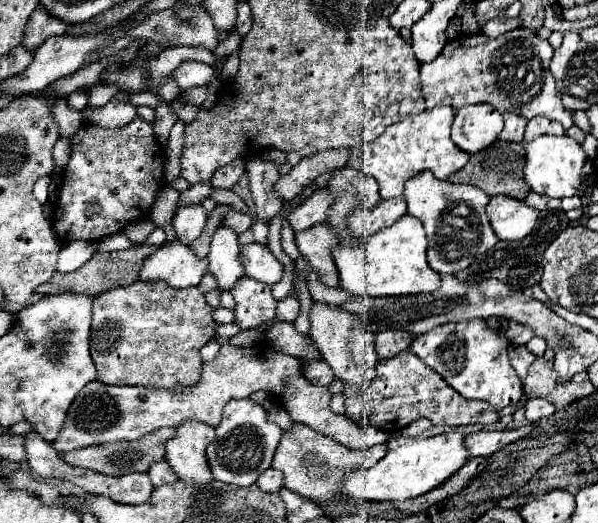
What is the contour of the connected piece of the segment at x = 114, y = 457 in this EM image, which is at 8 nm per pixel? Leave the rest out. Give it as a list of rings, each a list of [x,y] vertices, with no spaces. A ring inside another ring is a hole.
[[[173,427],[159,429],[151,435],[141,437],[139,441],[121,441],[121,443],[105,443],[97,447],[87,447],[87,449],[75,449],[73,453],[63,453],[61,457],[75,467],[83,469],[93,469],[97,473],[105,475],[123,475],[123,473],[135,473],[135,471],[147,471],[155,461],[161,461],[165,457],[165,443],[175,437]]]

